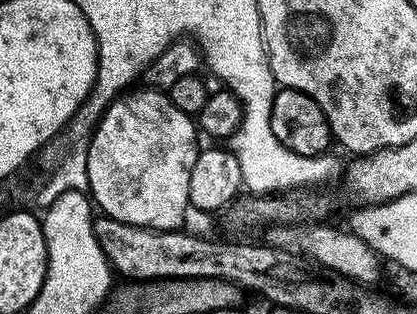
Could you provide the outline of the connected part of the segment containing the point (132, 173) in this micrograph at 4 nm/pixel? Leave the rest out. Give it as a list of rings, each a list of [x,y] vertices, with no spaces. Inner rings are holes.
[[[159,89],[135,90],[128,90],[113,100],[91,133],[87,150],[89,195],[94,206],[111,219],[158,231],[177,231],[184,226],[183,218],[189,212],[189,176],[201,150],[201,135],[196,120],[181,113],[181,109],[173,105],[170,94]]]

